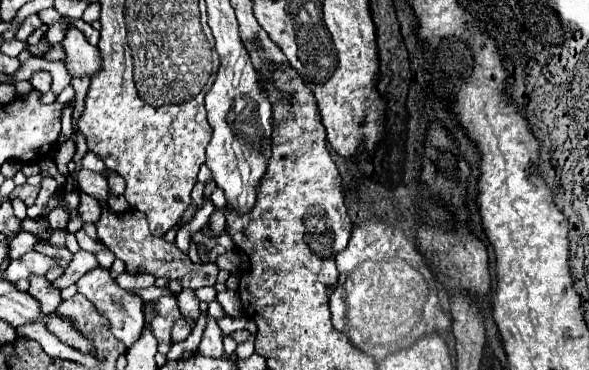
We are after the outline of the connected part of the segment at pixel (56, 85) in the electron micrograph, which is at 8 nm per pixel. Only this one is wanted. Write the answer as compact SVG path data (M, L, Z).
M47 61L45 69L53 75L53 87L51 87L51 89L53 89L55 93L63 91L63 89L65 89L65 83L69 83L69 81L71 81L71 77L69 77L69 73L65 73L67 69L63 67L63 63L61 63L61 61L57 61L57 63Z

